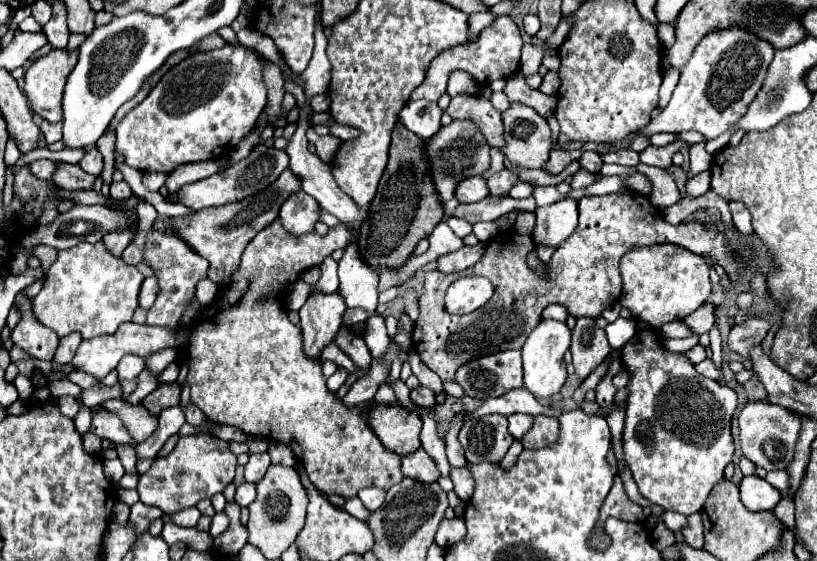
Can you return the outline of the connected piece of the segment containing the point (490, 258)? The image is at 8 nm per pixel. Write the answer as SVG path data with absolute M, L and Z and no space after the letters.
M626 190L606 196L582 196L578 206L578 228L564 240L564 244L560 244L560 248L556 248L552 262L548 264L550 278L534 274L526 264L526 256L534 250L530 236L510 230L508 234L498 234L492 238L480 264L460 272L460 276L486 276L494 284L492 300L468 316L452 316L444 308L446 288L460 276L442 272L426 274L426 290L420 298L420 318L414 324L412 340L414 350L430 370L434 370L442 380L454 380L456 368L476 356L510 348L520 350L526 342L526 336L542 320L540 314L548 304L564 305L575 318L598 318L604 308L620 298L620 258L634 248L676 244L698 256L714 258L726 270L732 282L738 282L740 274L744 272L744 264L736 258L732 246L726 242L724 232L712 224L702 224L700 220L672 226L662 218L660 210L650 204L648 196L638 192Z

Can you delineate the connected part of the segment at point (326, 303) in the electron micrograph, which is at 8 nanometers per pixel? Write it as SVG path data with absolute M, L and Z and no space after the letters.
M314 290L300 308L300 330L304 354L320 360L324 346L328 346L342 326L346 304L340 294L322 294Z

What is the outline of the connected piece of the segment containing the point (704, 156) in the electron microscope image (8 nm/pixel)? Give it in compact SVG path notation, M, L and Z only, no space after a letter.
M694 144L690 148L690 170L688 170L688 178L704 172L704 170L710 170L710 164L712 164L712 156L704 150L704 144Z

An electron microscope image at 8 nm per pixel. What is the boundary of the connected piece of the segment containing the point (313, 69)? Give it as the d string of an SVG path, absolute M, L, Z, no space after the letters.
M320 16L316 18L316 32L314 32L314 38L316 38L316 46L314 46L314 56L308 64L308 68L300 74L304 78L304 94L306 98L310 100L314 94L324 94L328 90L328 84L330 84L330 60L326 56L326 36L322 32L322 26L320 26Z

